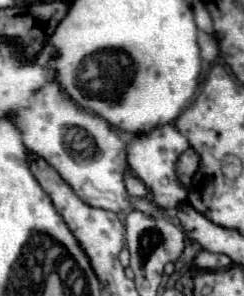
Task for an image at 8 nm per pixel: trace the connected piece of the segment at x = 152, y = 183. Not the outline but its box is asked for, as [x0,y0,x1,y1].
[127,124,189,208]

